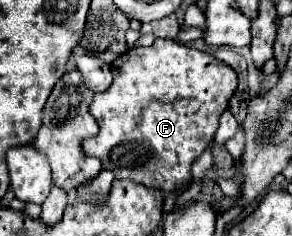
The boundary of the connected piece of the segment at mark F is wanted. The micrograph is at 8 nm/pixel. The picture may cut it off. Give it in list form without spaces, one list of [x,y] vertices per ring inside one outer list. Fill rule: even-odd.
[[[156,39],[150,47],[130,49],[112,61],[112,67],[116,67],[112,71],[114,83],[106,91],[96,93],[90,105],[90,113],[98,121],[100,133],[82,143],[84,153],[98,157],[102,165],[116,175],[116,179],[132,179],[148,187],[158,187],[162,193],[186,189],[192,163],[214,139],[218,117],[228,109],[228,101],[238,87],[234,69],[218,61],[214,55],[172,39]]]

